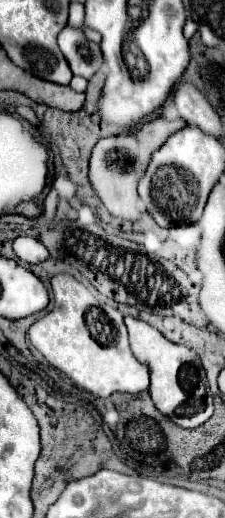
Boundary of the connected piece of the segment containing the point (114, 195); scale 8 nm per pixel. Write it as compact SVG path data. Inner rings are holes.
M156 116L154 120L146 122L138 130L98 140L98 144L92 150L92 158L90 158L90 184L110 214L126 218L126 220L138 218L136 184L142 178L142 172L146 170L146 164L150 160L150 152L154 152L154 148L160 148L160 144L164 144L164 140L170 134L178 132L184 126L188 126L188 124L182 118L170 122L164 116ZM114 154L120 154L120 156L114 158Z

